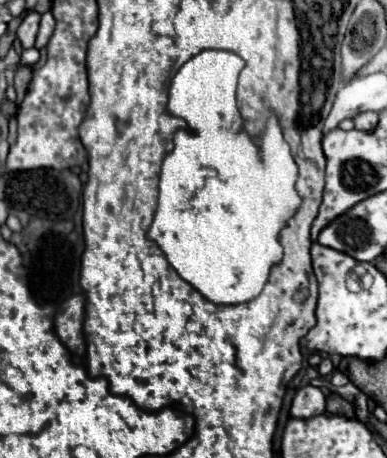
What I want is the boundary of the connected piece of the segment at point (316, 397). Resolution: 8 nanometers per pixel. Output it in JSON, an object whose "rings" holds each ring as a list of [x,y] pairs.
{"rings":[[[303,386],[301,390],[297,390],[293,404],[291,404],[291,416],[293,418],[313,418],[325,414],[325,396],[319,388],[315,386]]]}

